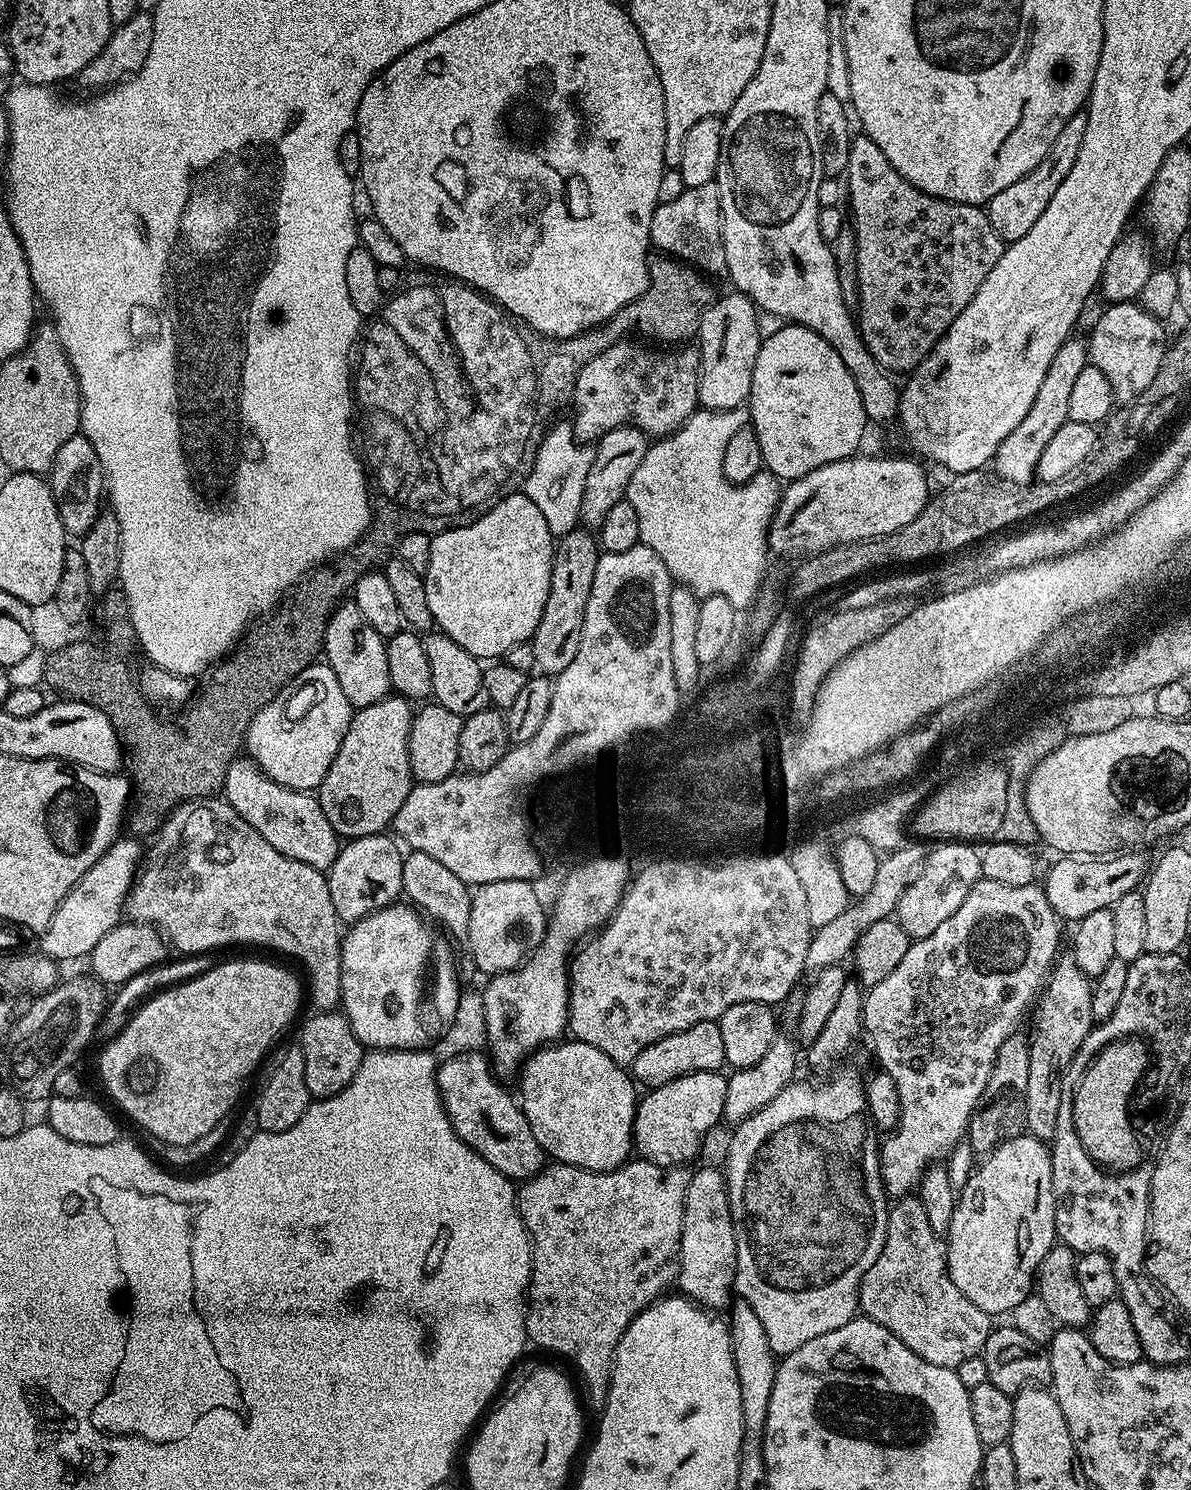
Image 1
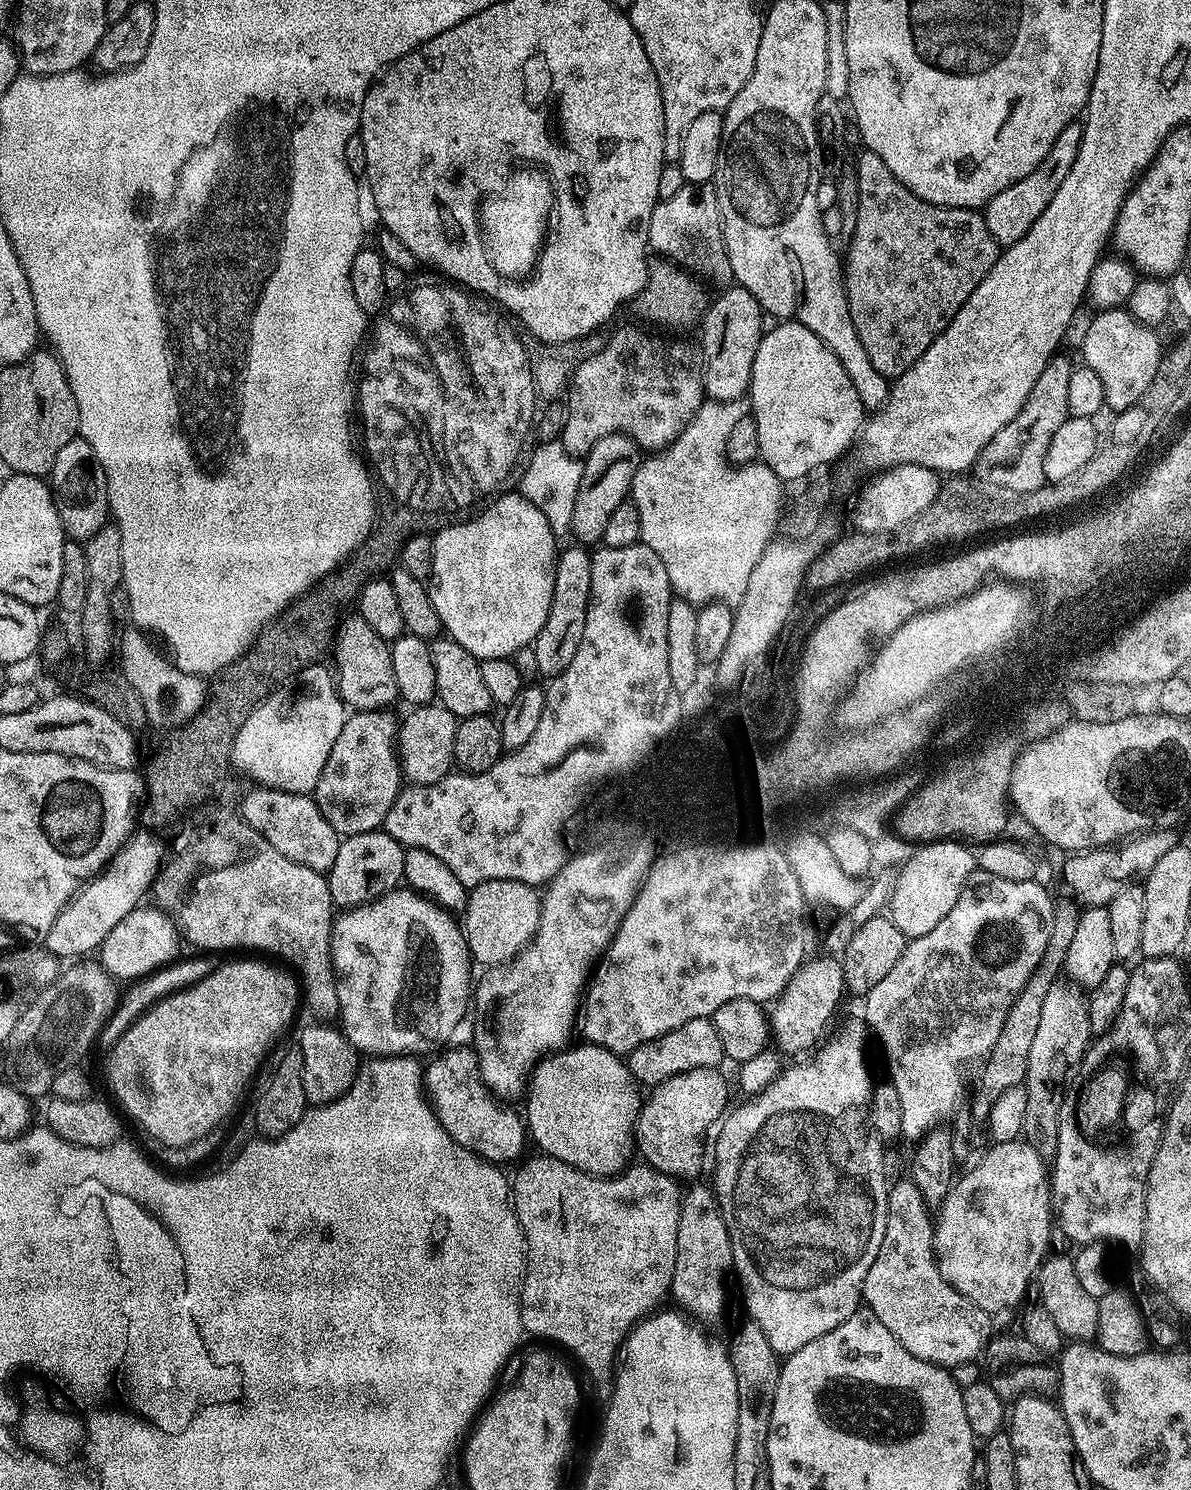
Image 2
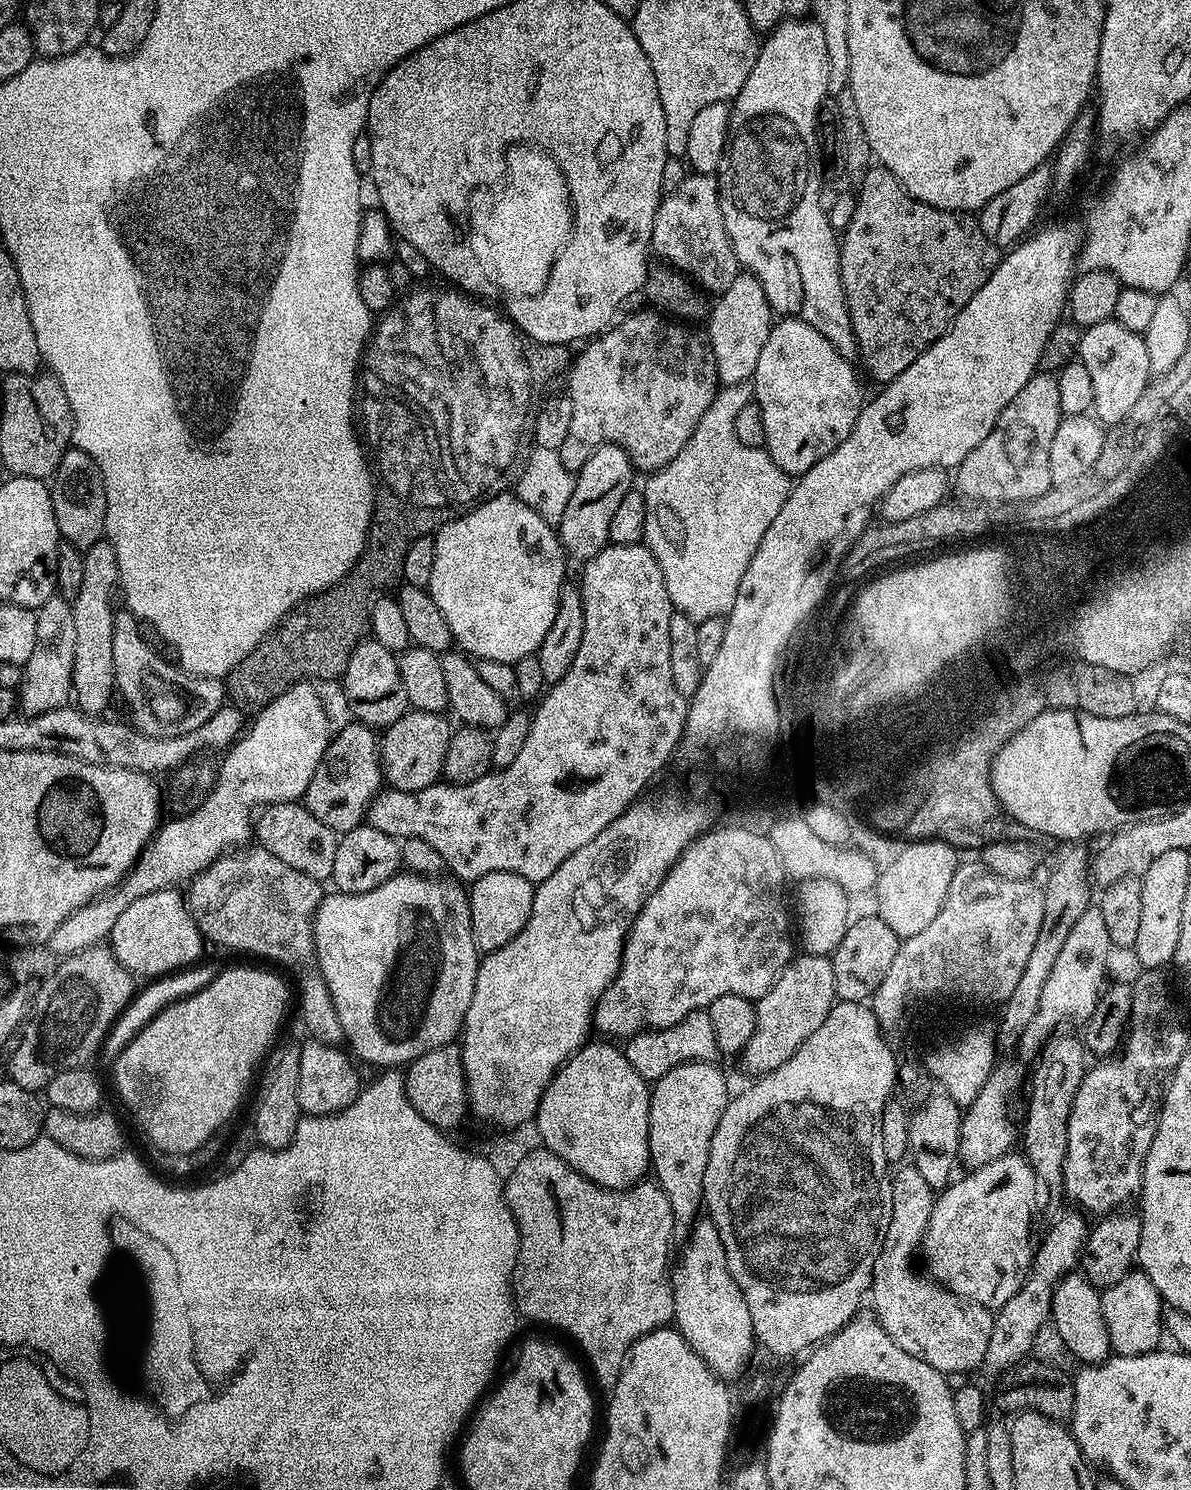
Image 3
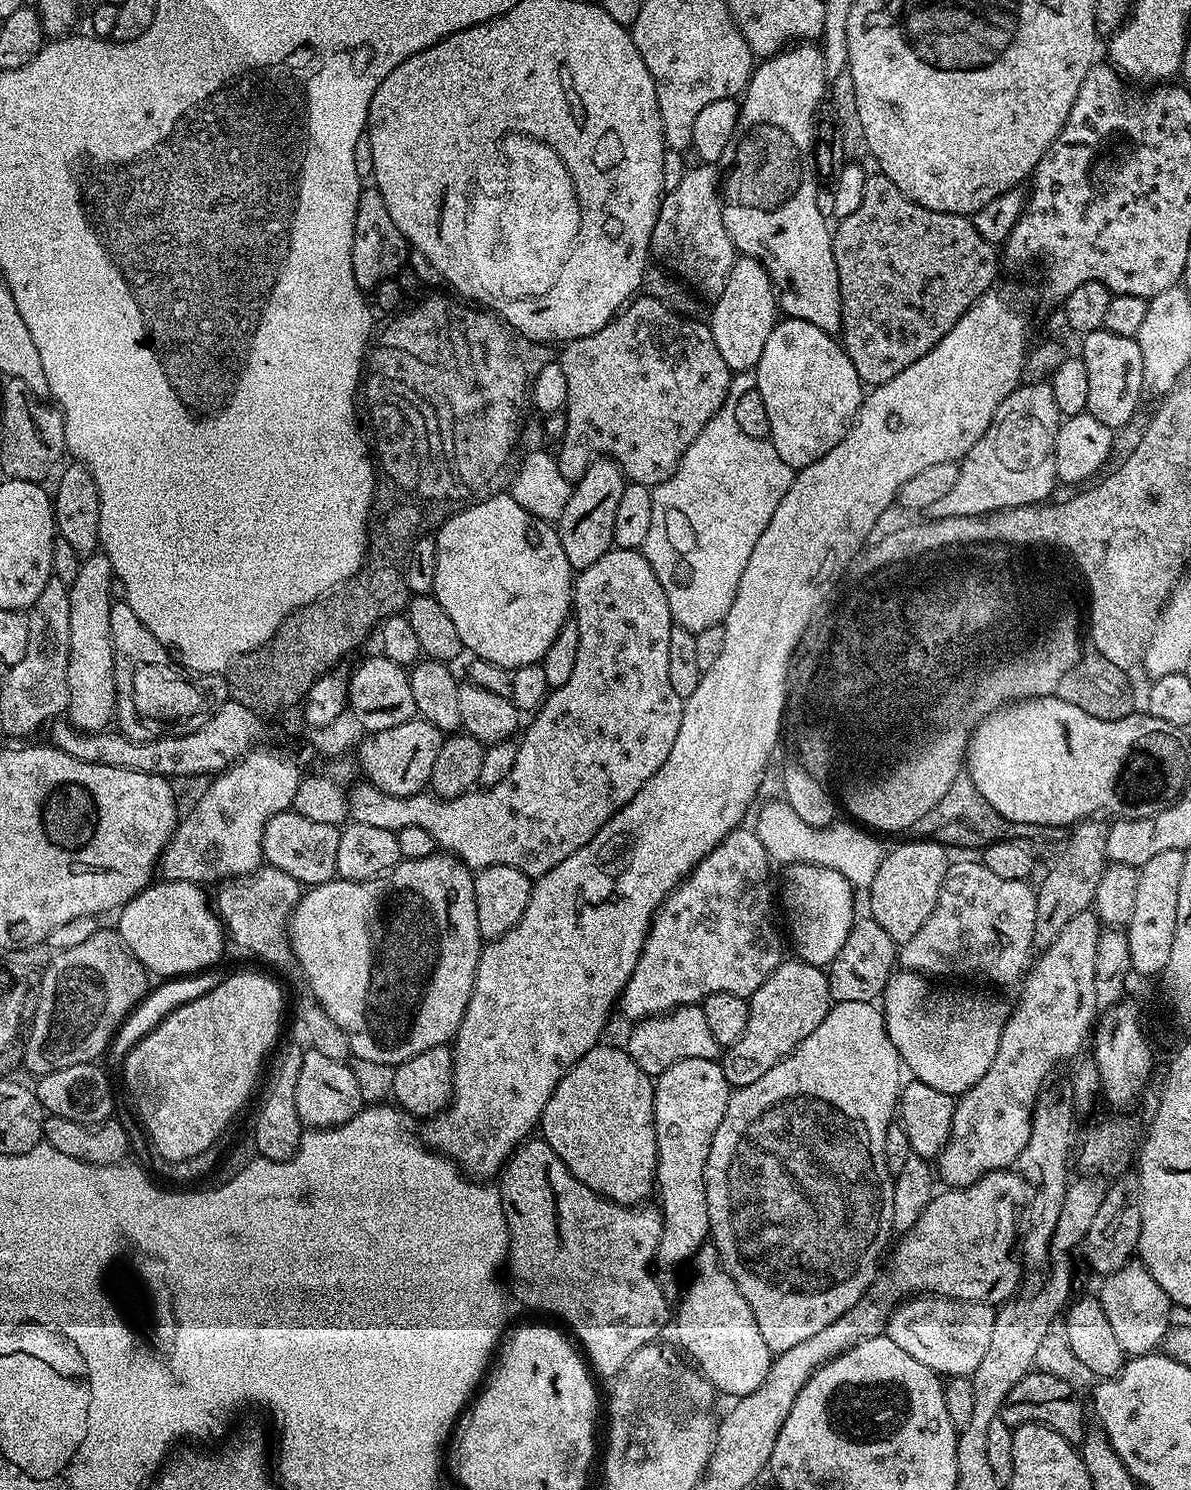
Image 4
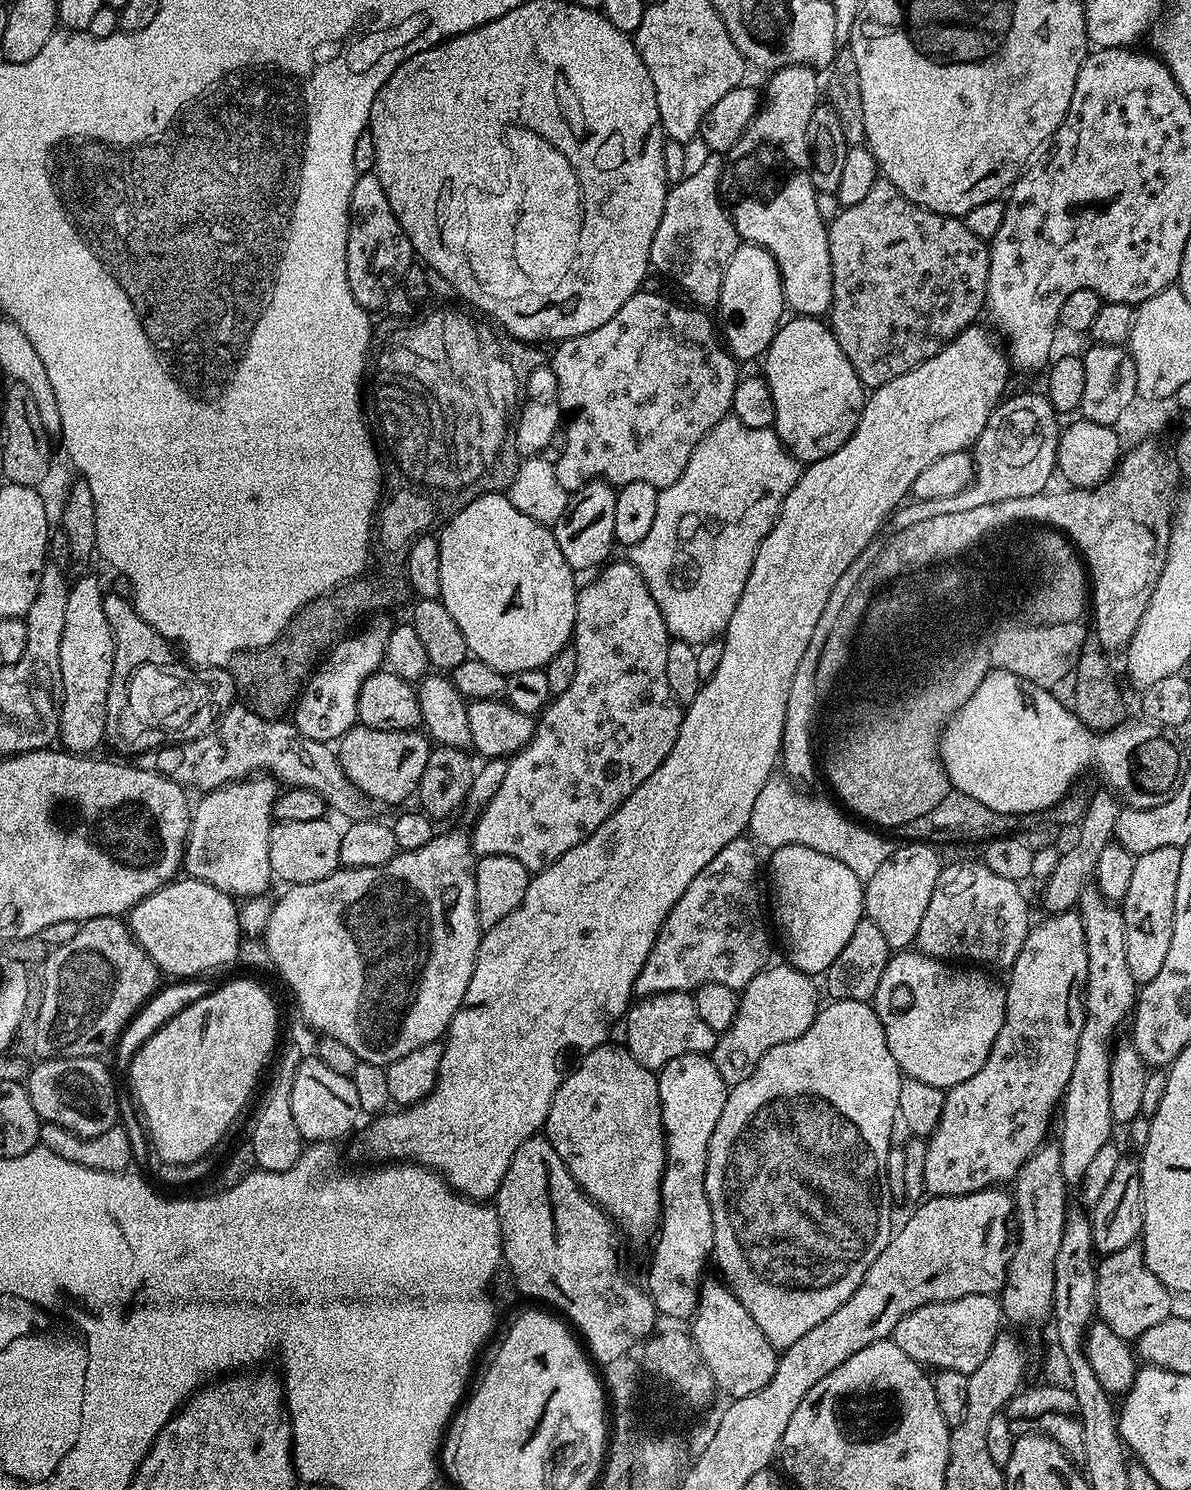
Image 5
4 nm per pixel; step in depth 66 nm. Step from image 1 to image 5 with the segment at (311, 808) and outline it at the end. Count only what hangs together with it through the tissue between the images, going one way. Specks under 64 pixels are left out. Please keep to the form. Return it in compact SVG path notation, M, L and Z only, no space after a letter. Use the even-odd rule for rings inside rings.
M331 819L315 820L314 822L286 822L281 820L273 823L270 834L270 870L277 881L285 880L285 885L305 884L318 882L330 874L334 874L341 867L340 862L340 833L339 827L335 828Z

